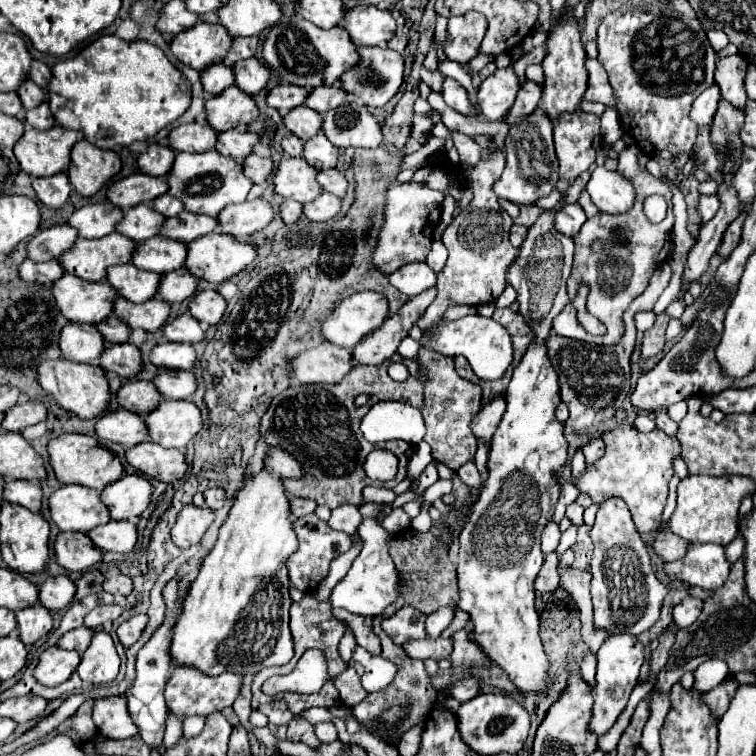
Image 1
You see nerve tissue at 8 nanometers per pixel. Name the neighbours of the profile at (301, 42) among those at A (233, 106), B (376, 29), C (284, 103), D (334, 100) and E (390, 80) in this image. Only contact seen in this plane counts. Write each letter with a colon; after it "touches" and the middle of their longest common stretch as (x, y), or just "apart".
A: apart
B: touches (348, 34)
C: touches (295, 85)
D: touches (323, 85)
E: touches (352, 67)

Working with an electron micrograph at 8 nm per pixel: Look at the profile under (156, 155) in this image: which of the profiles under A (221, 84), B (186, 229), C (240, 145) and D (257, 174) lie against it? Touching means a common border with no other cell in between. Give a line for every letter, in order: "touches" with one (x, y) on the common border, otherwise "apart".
A: apart
B: apart
C: apart
D: apart

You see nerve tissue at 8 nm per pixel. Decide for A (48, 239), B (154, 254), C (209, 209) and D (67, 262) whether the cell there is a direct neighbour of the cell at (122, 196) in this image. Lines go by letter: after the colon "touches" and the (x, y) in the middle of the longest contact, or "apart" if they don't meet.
A: apart
B: apart
C: touches (167, 185)
D: apart

